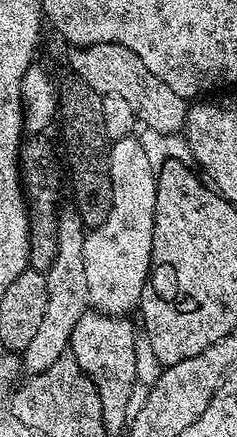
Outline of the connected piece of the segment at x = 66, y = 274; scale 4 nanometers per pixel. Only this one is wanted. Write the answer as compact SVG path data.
M63 207L57 213L59 216L58 224L56 223L56 251L54 260L49 268L45 269L48 306L44 306L44 322L40 322L40 330L36 330L32 342L28 342L24 353L24 368L30 374L48 370L48 366L52 366L56 358L67 355L72 330L76 330L76 322L80 322L80 318L91 307L82 253L87 229L82 227L82 219L77 207L69 207L66 209Z

